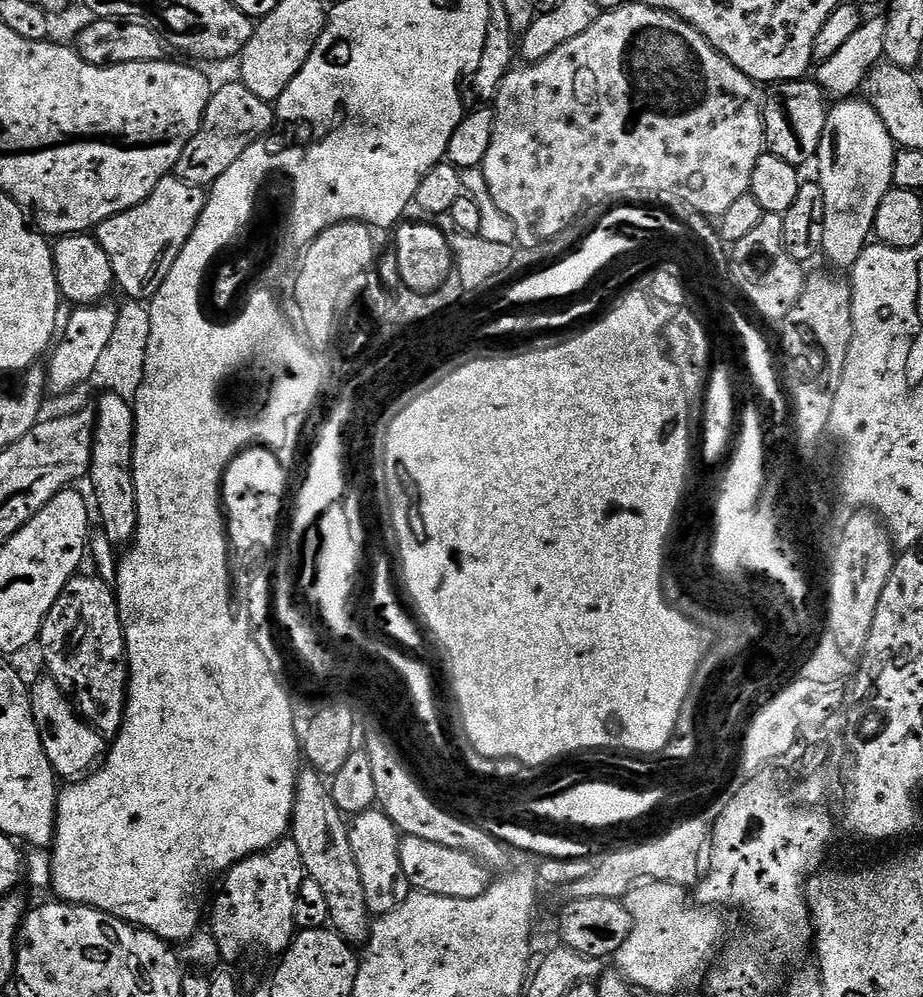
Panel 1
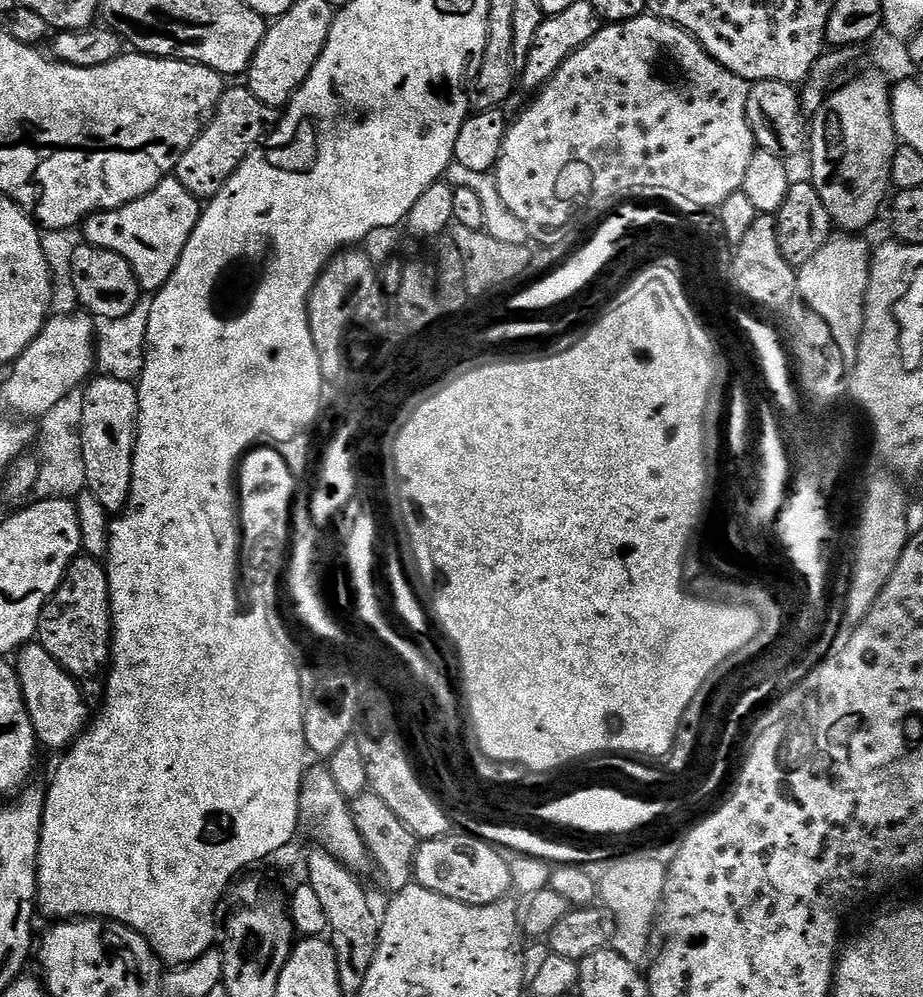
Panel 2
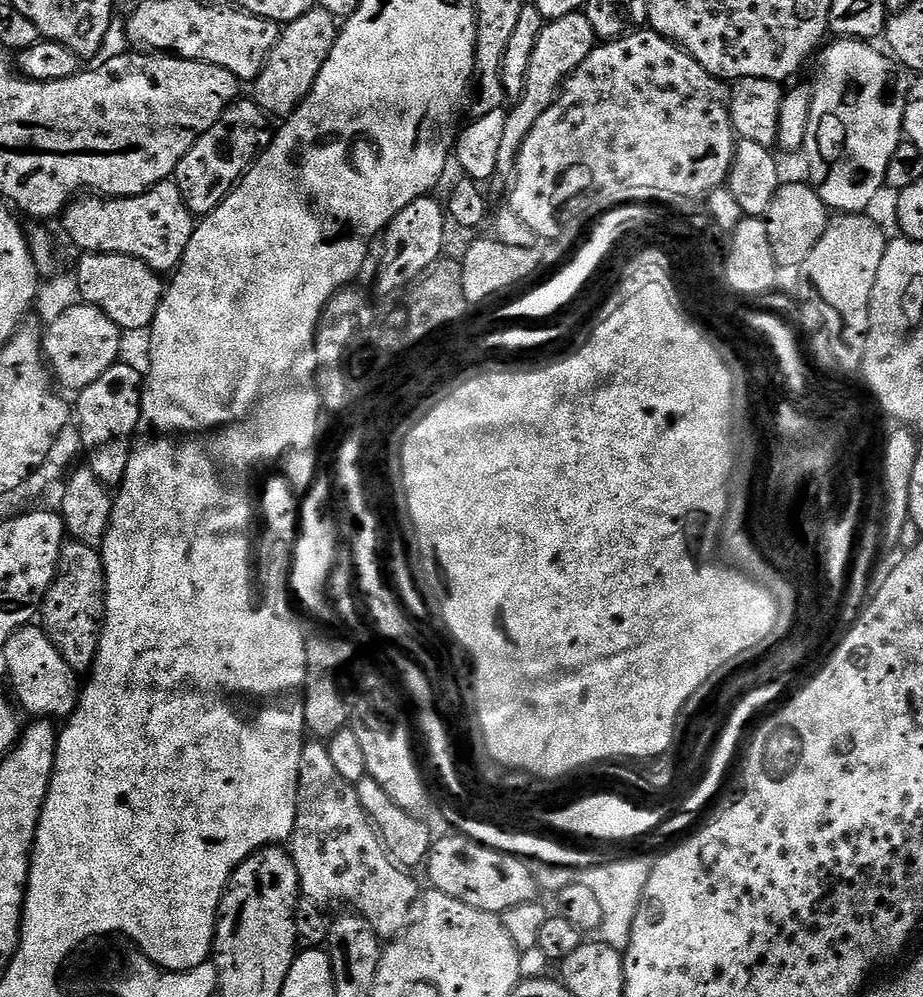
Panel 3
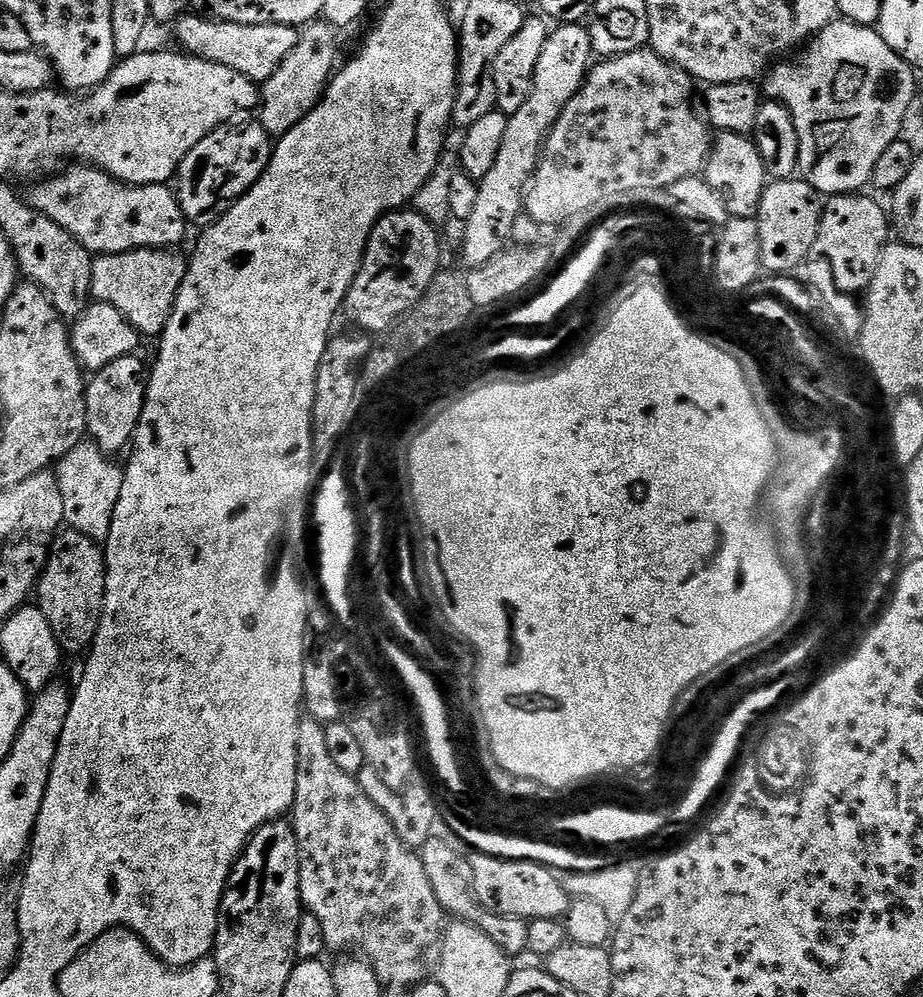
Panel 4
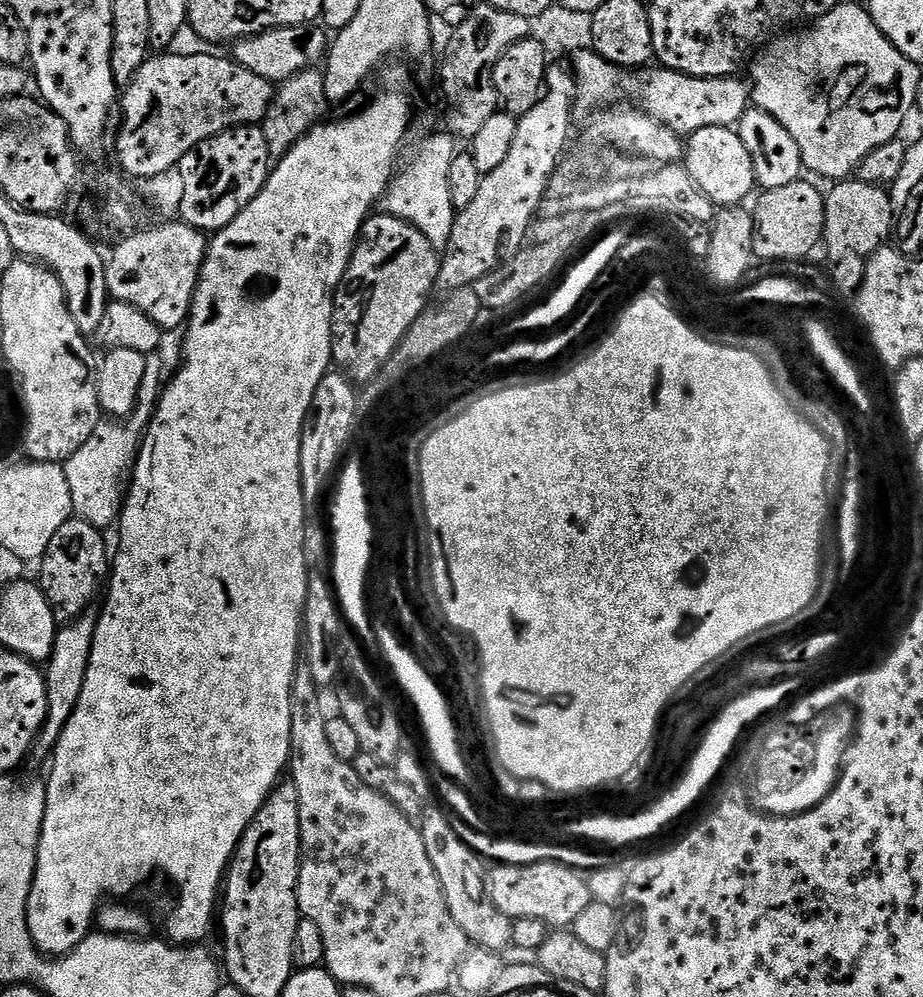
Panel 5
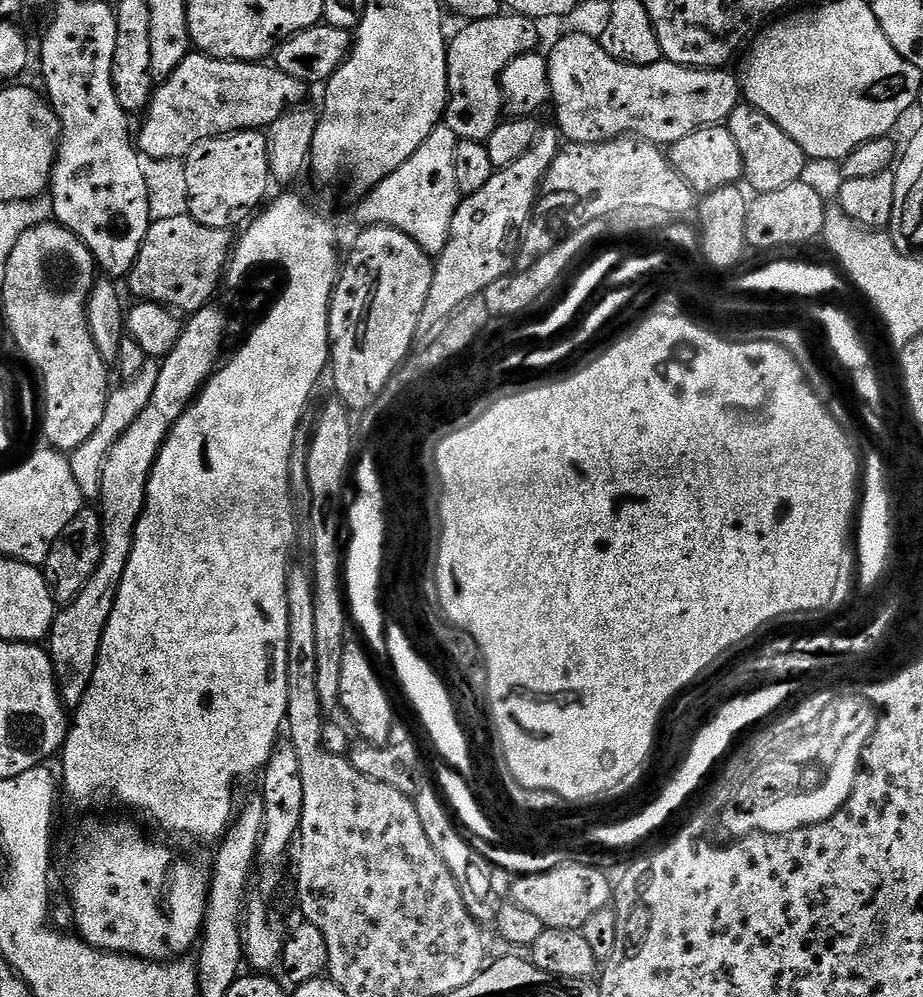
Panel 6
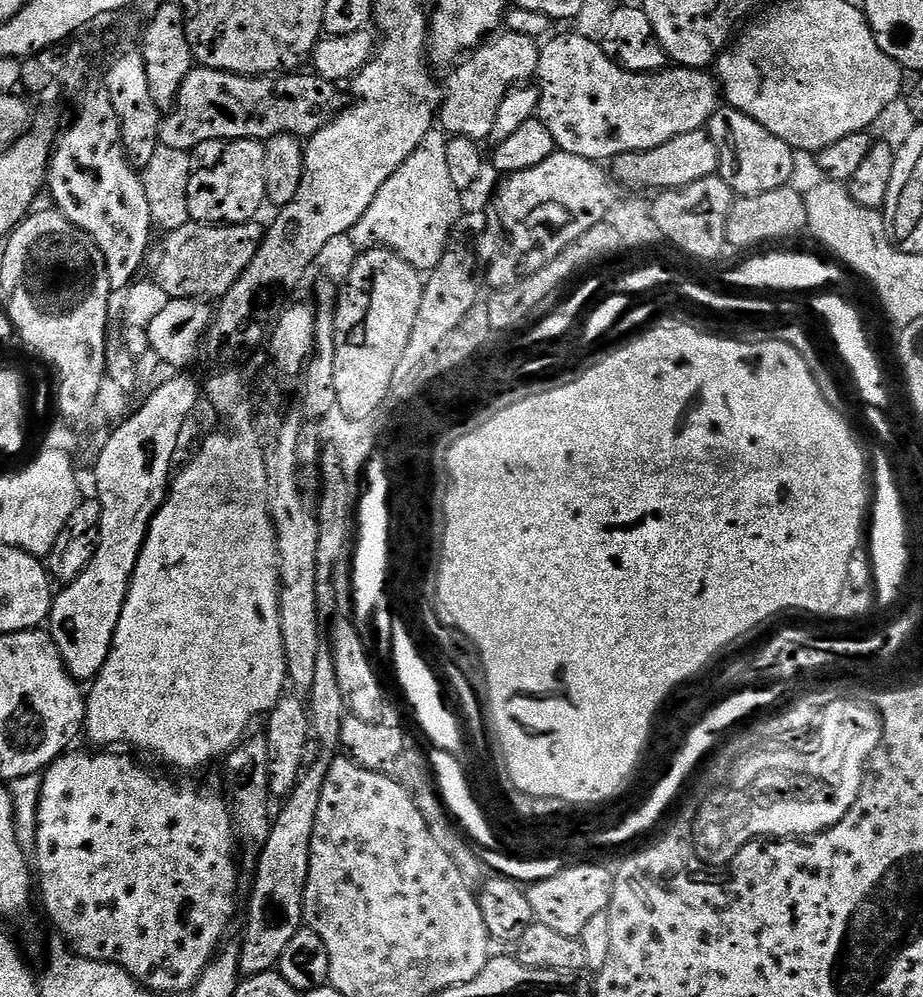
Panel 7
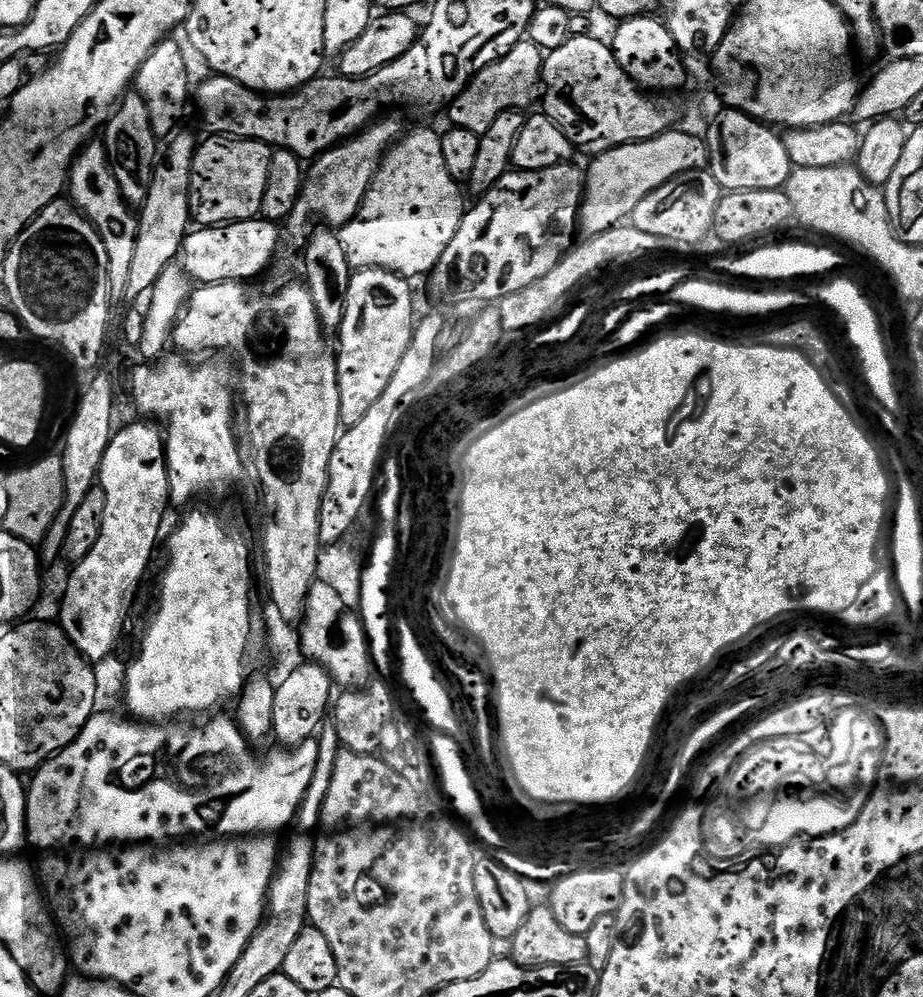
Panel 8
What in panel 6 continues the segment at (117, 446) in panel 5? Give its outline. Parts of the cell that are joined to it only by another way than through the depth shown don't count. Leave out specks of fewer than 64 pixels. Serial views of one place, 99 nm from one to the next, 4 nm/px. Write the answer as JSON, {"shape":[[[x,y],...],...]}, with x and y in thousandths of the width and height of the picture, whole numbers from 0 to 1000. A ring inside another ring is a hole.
{"shape":[[[165,365],[159,366],[155,374],[147,377],[146,380],[133,384],[132,391],[122,390],[116,401],[115,411],[112,412],[111,423],[106,425],[106,430],[102,435],[75,456],[78,475],[92,501],[105,501],[108,495],[109,471],[113,469],[114,459],[124,443],[128,441],[141,429],[145,420],[158,409],[159,403],[167,391],[167,385],[170,383],[172,368]]]}

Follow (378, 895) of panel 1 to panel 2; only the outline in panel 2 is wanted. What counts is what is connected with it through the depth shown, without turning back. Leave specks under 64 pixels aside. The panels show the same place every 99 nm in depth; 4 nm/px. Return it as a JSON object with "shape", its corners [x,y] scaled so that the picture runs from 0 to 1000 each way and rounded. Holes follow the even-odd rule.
{"shape":[[[405,793],[393,794],[380,799],[381,820],[388,837],[392,839],[392,845],[399,854],[399,862],[402,870],[407,870],[407,883],[420,894],[420,897],[434,895],[441,887],[447,886],[446,866],[451,860],[451,848],[453,840],[410,800]]]}

